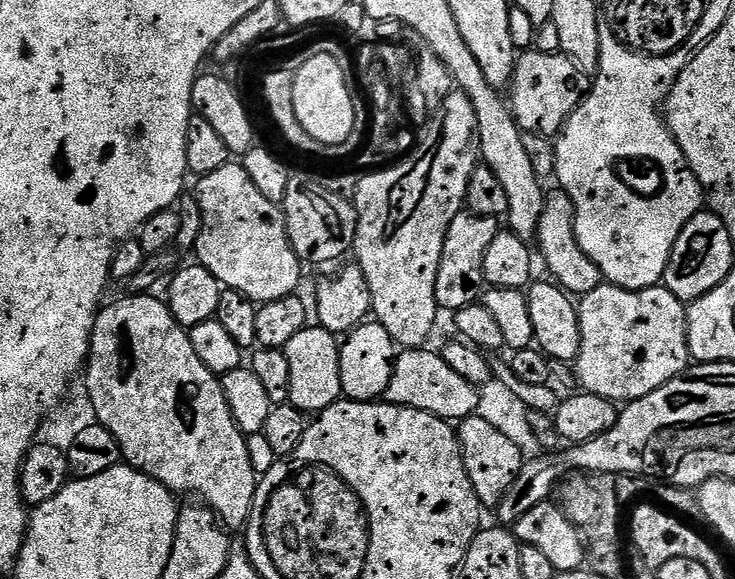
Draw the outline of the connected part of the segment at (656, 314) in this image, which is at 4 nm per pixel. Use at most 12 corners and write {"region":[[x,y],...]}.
{"region":[[602,282],[579,297],[576,384],[646,398],[689,367],[685,301]]}

